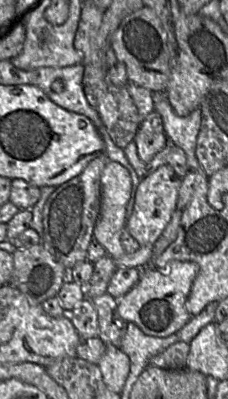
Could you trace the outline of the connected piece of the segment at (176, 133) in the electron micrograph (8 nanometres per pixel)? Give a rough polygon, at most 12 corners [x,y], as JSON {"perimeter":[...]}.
{"perimeter":[[165,92],[153,93],[154,111],[173,146],[186,154],[188,171],[194,152],[201,109],[178,116]]}

